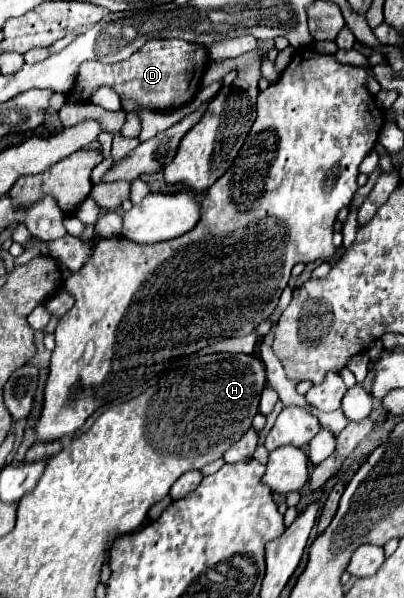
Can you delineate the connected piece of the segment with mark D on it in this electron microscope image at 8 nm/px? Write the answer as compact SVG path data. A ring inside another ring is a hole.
M148 40L136 54L132 54L124 62L116 64L102 64L96 60L82 62L80 74L84 84L94 84L96 88L106 84L116 90L120 96L136 100L138 104L150 110L174 110L190 102L196 90L200 88L202 74L208 64L208 54L204 46L194 46L194 42L182 40ZM190 76L192 76L192 96L190 96Z

